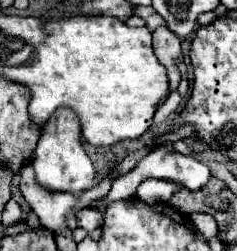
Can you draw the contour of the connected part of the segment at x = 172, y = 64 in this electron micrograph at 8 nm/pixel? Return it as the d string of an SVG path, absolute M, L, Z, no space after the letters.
M157 28L153 32L153 52L157 60L167 68L169 92L175 92L179 86L179 78L181 78L181 70L179 70L181 40L167 28Z

